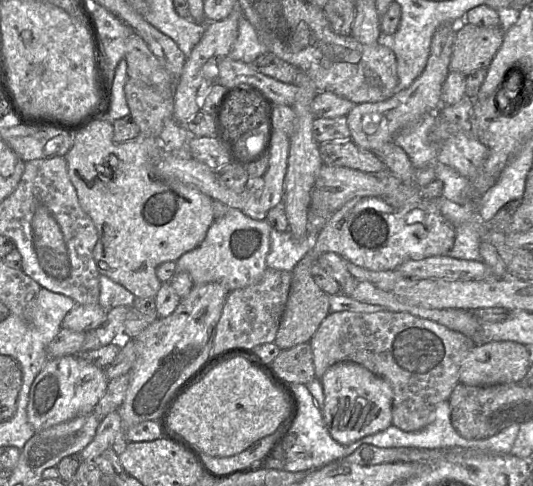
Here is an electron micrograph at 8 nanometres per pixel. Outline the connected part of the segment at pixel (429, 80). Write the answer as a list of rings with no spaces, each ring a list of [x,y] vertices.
[[[443,22],[437,27],[431,39],[427,65],[409,88],[398,91],[385,101],[356,104],[346,115],[351,139],[356,145],[375,152],[385,143],[393,141],[394,136],[400,130],[440,110],[442,107],[441,90],[450,72],[452,47],[458,26],[454,23]]]

